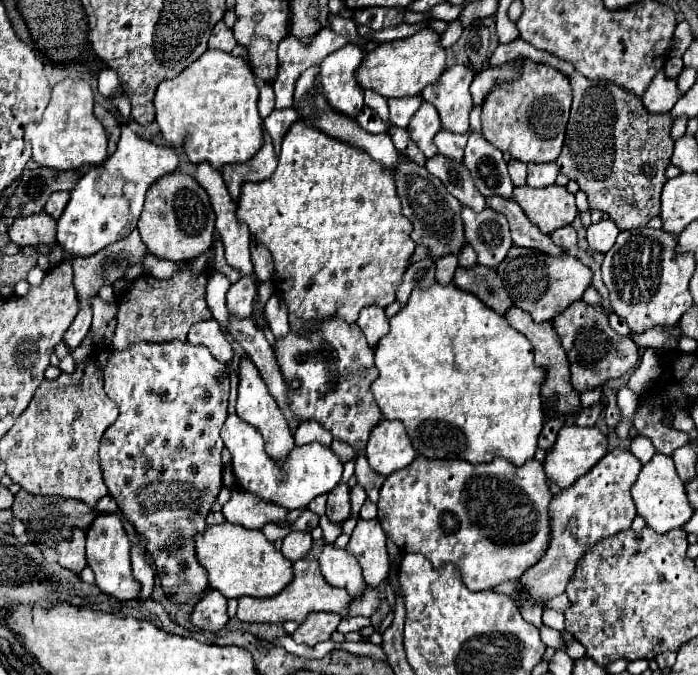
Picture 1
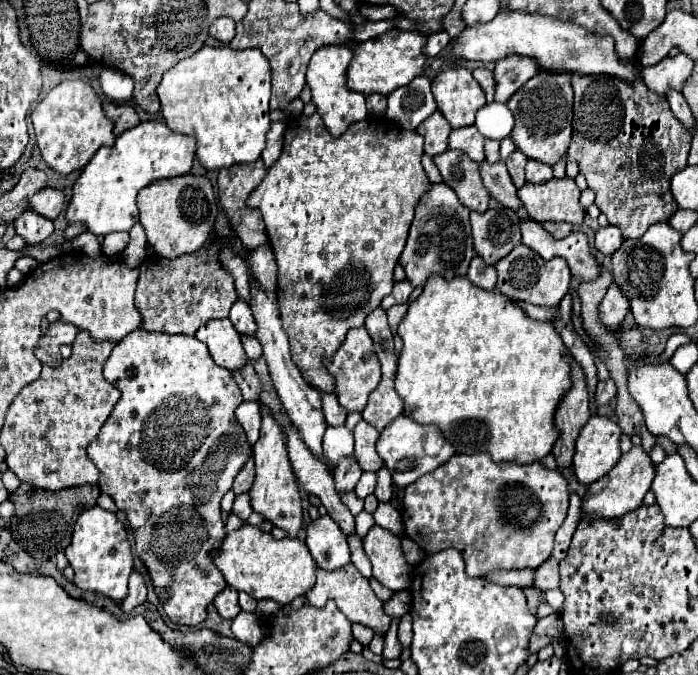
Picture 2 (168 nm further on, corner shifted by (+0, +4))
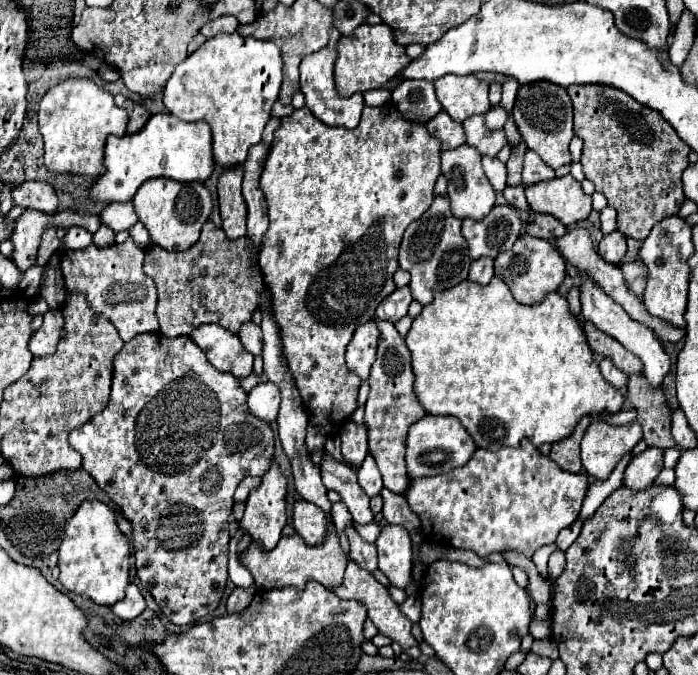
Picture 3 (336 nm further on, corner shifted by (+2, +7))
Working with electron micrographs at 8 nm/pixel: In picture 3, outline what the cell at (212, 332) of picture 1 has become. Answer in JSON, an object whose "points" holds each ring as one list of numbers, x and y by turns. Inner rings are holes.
{"points":[[205,324,193,330,191,340,207,354,207,360,221,372,231,372,235,378,249,376,253,356,243,348,237,334,229,334,223,326]]}

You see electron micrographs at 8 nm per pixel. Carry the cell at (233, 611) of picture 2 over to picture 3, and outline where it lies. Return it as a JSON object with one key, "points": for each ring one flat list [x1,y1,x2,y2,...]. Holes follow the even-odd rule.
{"points":[[235,588,231,592,231,596,227,598,227,612,233,614,233,612,243,612,249,604,251,604,251,598,253,598,255,590,243,590,243,588]]}

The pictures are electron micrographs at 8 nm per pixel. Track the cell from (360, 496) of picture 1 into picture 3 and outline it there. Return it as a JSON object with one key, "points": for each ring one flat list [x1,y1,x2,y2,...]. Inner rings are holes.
{"points":[[371,454,363,460,357,476,359,476,359,484,361,484,361,488,365,490,367,496,377,496,381,492,381,488,383,488,381,474,379,474,377,464,373,462,373,456]]}

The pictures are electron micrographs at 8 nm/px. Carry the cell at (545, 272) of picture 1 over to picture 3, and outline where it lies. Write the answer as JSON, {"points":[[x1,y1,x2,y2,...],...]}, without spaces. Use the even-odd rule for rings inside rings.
{"points":[[523,234,523,236,519,236,519,240,513,244,511,250,501,252,495,258,495,276,499,276,509,286,509,290,513,292,513,296,519,302,537,304,547,294,557,292,557,288,563,284,565,260,553,250,551,242]]}

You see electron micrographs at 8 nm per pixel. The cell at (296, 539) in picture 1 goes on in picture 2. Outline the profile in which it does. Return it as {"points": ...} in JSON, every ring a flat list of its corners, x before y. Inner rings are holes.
{"points":[[263,407,263,429,261,429,259,441,253,445,253,455,255,455,255,481,249,491,253,511,259,513,265,521,269,521,273,527,287,531,289,537,297,537,297,531,303,523,301,521,301,497,299,497,295,475,293,475,291,463,287,457,281,427,275,423,267,407]]}

